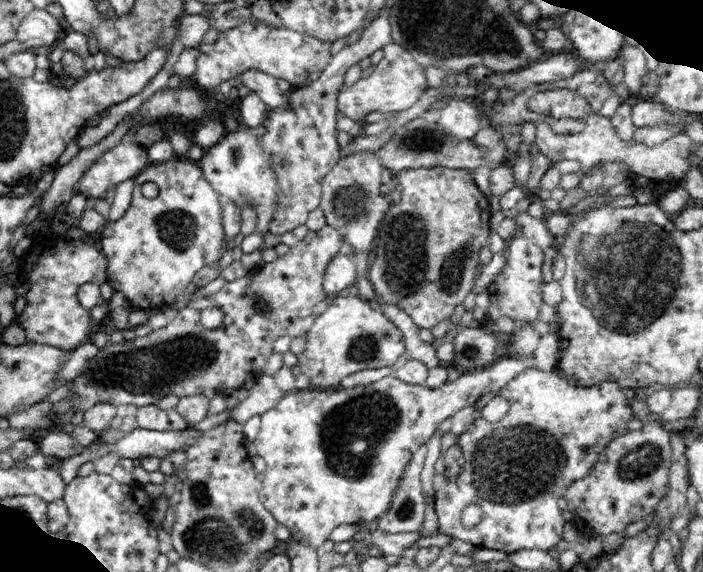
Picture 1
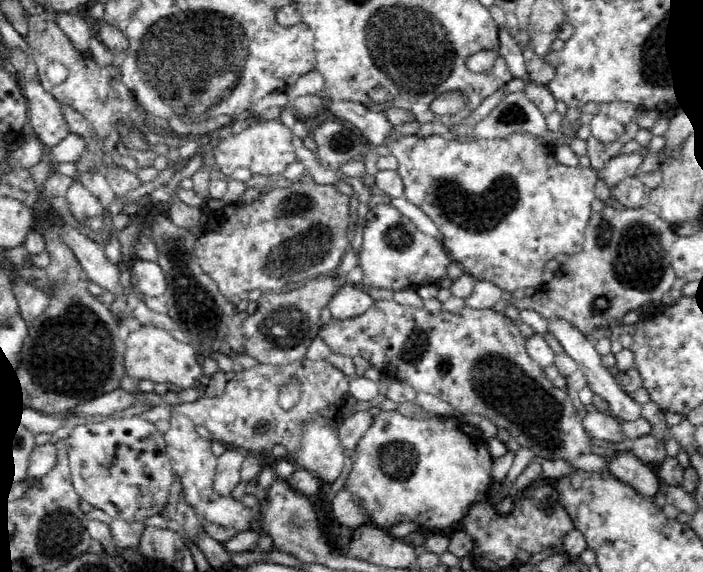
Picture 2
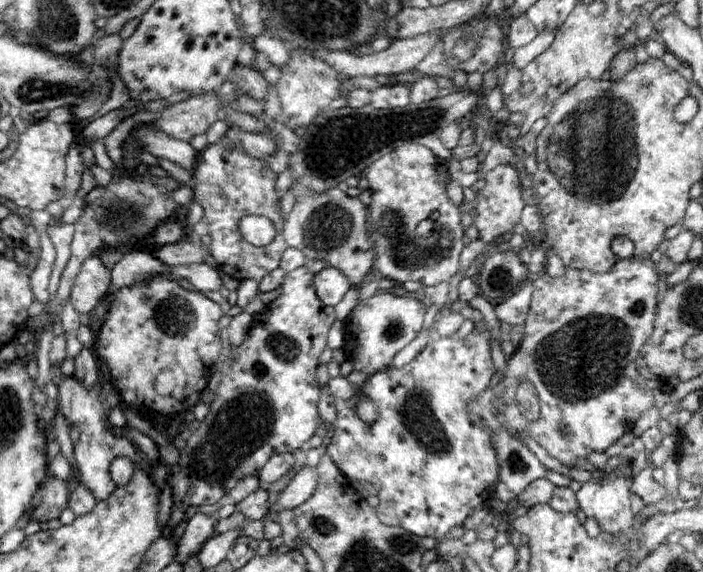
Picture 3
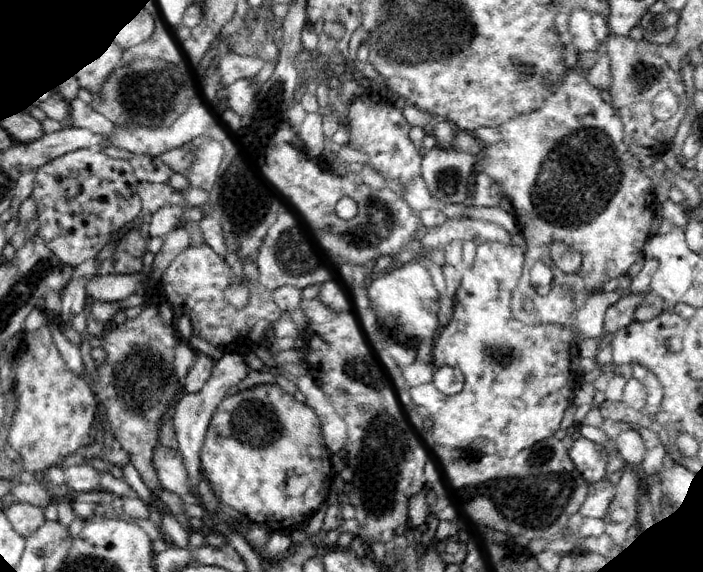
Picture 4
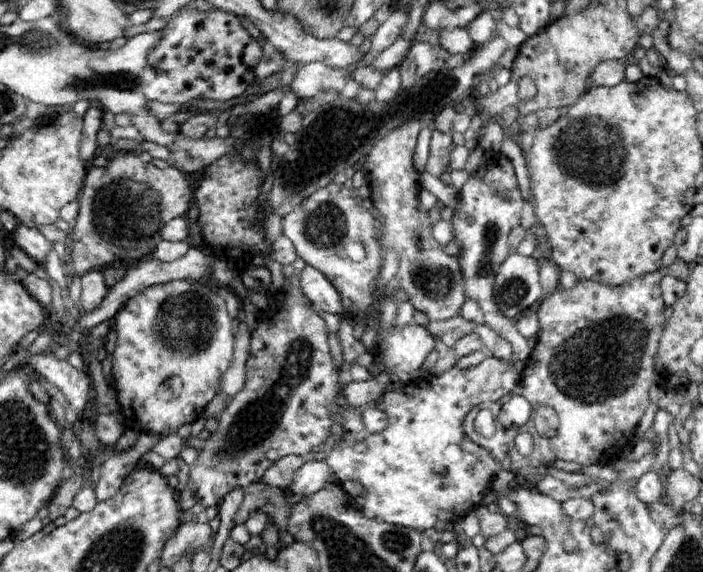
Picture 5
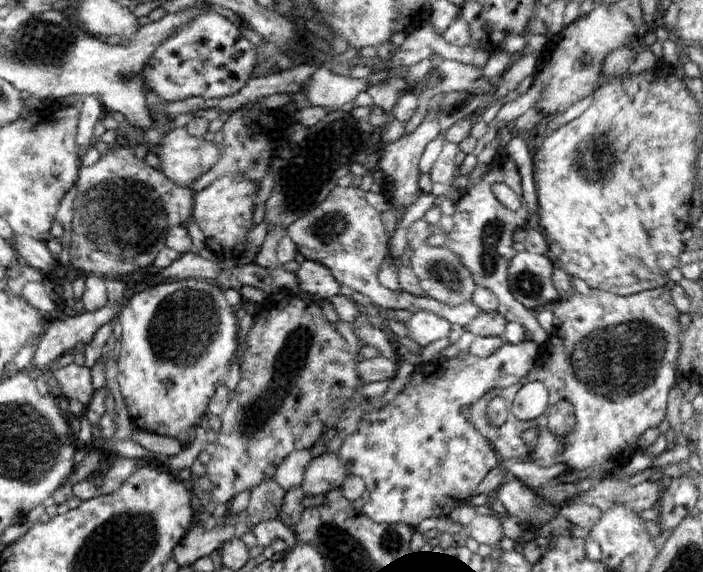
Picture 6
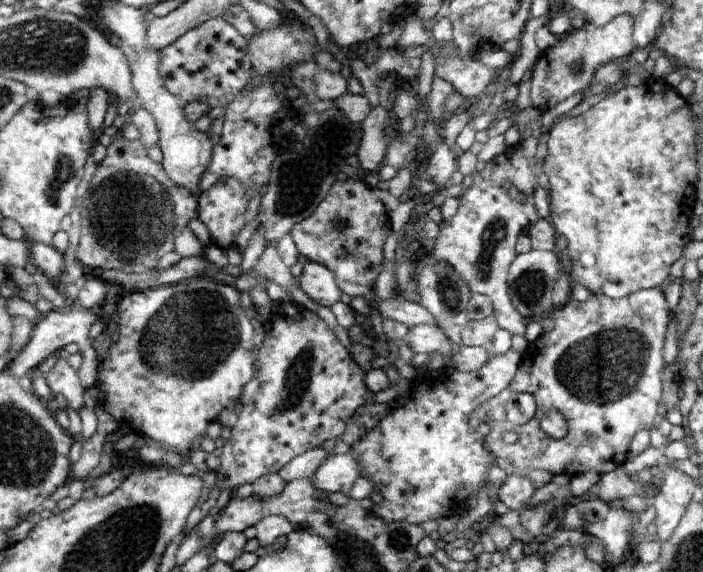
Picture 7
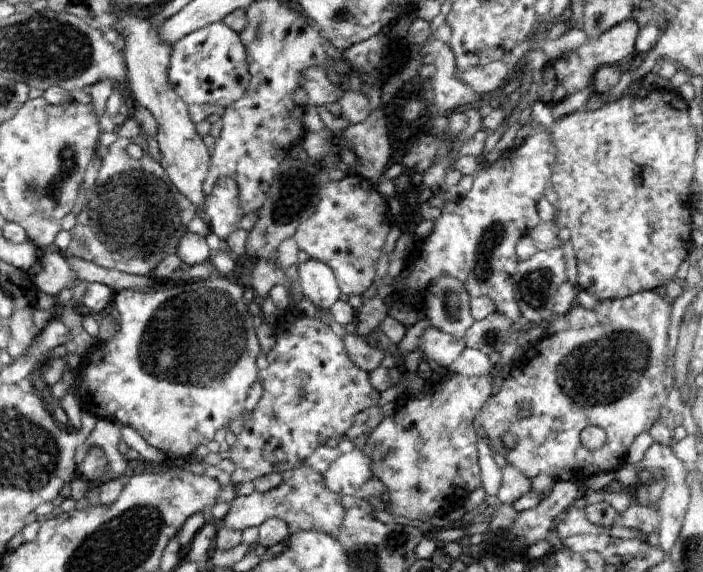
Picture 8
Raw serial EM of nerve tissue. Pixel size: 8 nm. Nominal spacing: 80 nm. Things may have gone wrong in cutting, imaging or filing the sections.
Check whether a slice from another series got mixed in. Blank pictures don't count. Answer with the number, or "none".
none

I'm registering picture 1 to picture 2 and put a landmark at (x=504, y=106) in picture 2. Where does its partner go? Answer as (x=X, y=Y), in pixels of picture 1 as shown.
(x=420, y=512)

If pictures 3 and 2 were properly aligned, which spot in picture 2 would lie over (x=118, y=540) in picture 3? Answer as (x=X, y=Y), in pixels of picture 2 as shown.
(x=610, y=503)

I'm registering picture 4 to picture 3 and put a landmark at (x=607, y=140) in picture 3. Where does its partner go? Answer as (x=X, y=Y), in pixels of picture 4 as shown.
(x=420, y=6)

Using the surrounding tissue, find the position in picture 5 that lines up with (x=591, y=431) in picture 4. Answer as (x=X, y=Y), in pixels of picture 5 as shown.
(x=448, y=555)

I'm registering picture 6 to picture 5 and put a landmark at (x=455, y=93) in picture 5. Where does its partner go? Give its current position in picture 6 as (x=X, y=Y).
(x=471, y=106)

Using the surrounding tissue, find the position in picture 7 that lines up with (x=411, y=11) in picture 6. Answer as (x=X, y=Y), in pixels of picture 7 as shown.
(x=398, y=1)

